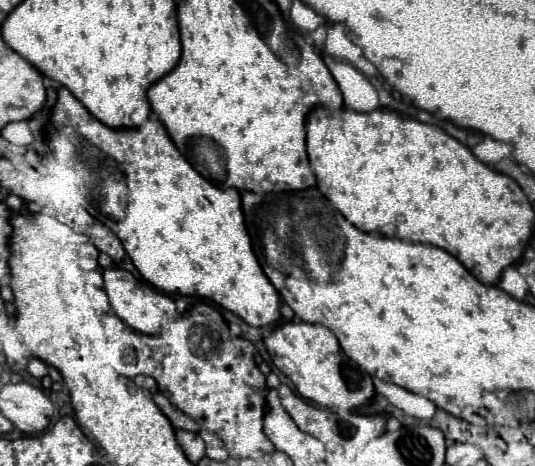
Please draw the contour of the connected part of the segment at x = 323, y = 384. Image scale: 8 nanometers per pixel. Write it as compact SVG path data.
M307 321L279 323L265 337L265 347L275 367L285 371L285 375L291 379L295 391L305 399L311 399L327 409L355 407L367 401L375 393L369 373L365 373L361 365L345 357L345 353L337 343L337 337L319 323L307 323Z

